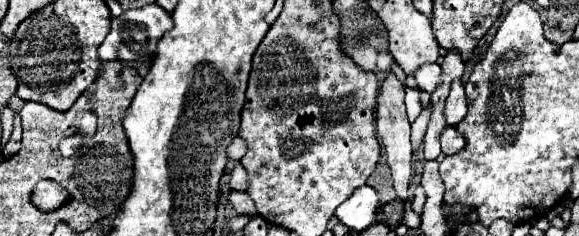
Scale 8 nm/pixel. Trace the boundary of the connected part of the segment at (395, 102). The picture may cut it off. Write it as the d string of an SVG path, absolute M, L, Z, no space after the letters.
M393 72L387 74L387 78L381 84L381 92L377 98L377 112L375 112L375 126L377 126L377 138L381 140L387 160L389 160L389 168L391 168L391 176L393 176L393 186L397 192L397 198L407 200L409 194L409 182L411 182L411 124L407 120L407 112L405 112L405 86L397 80L397 76Z

